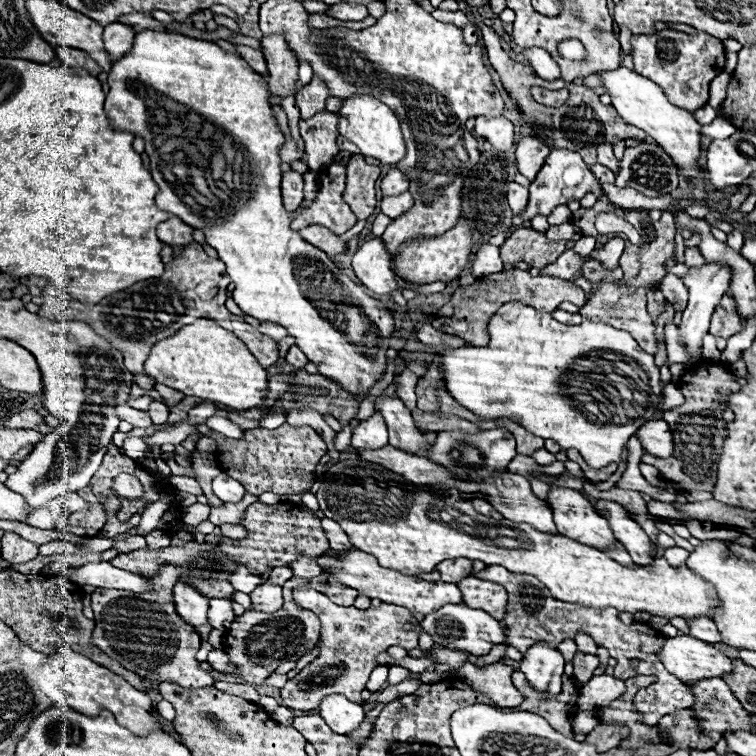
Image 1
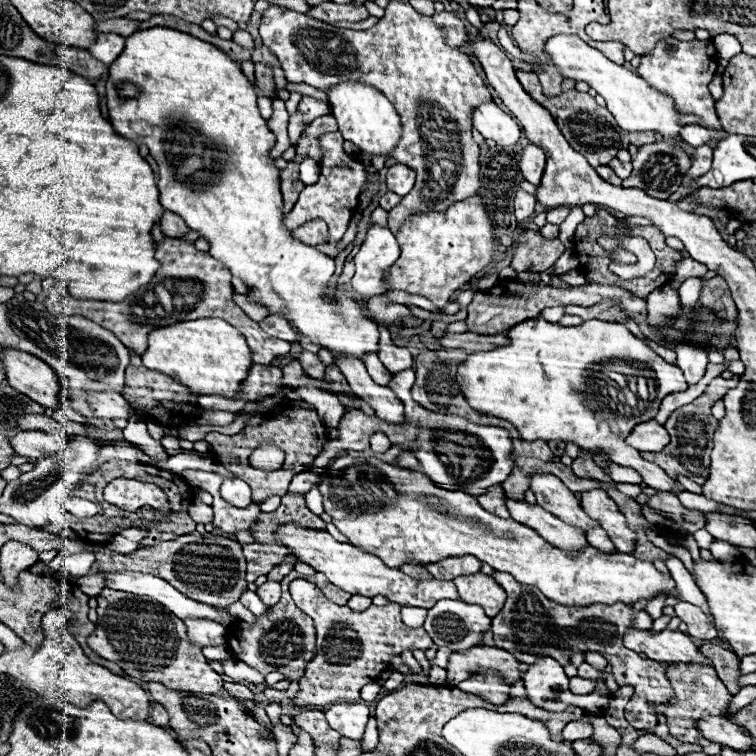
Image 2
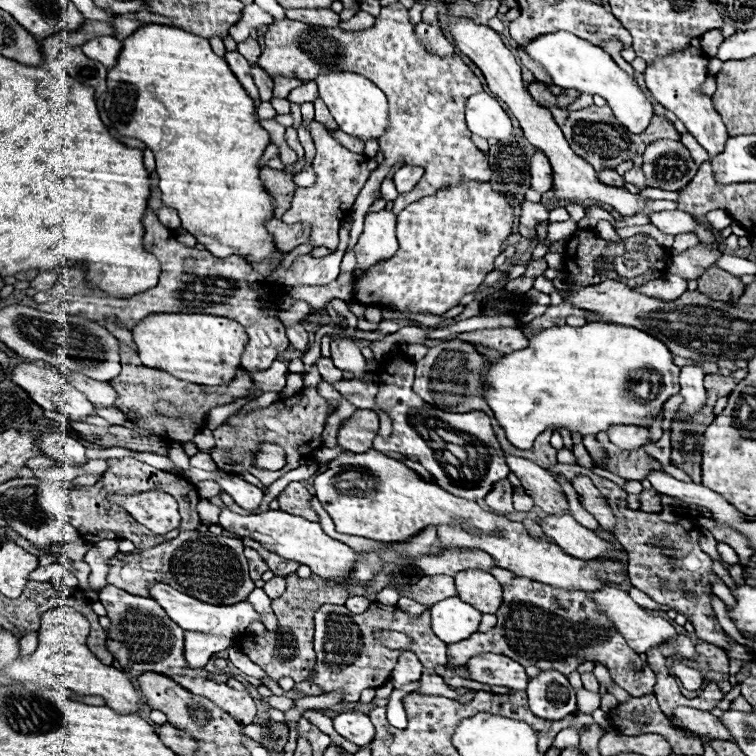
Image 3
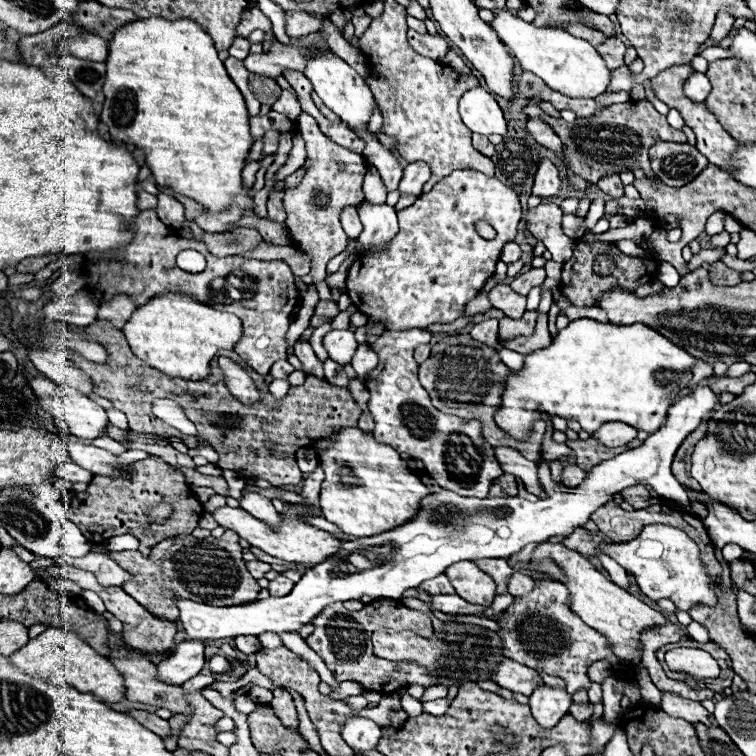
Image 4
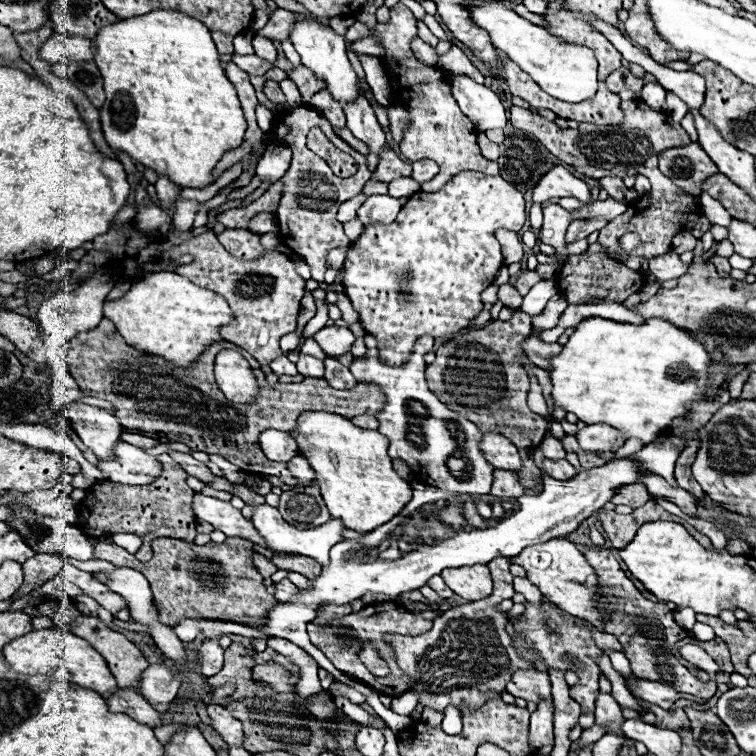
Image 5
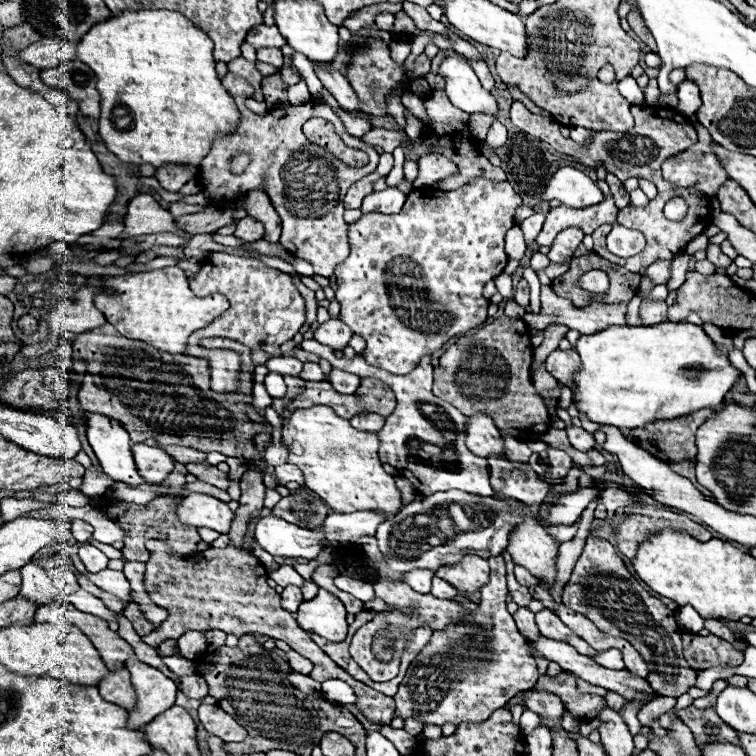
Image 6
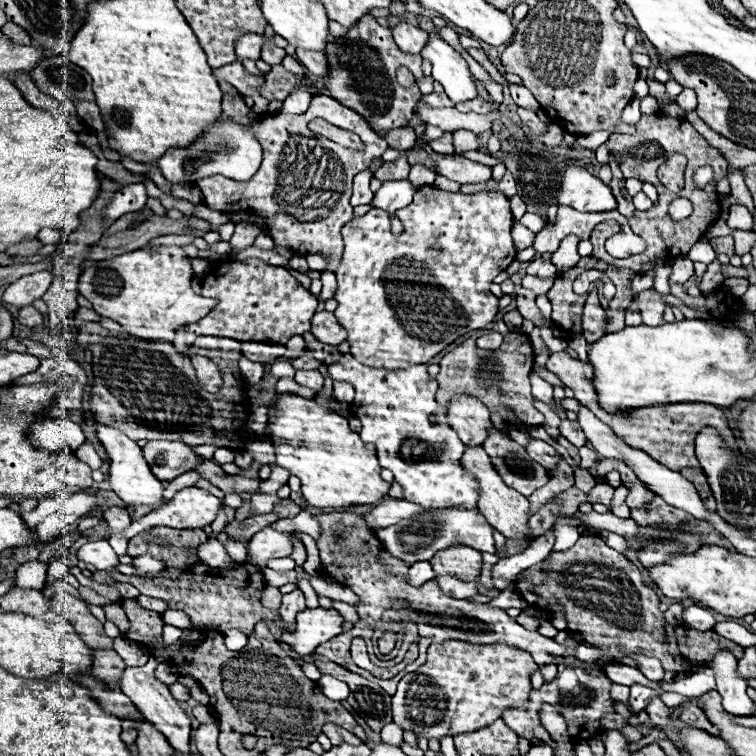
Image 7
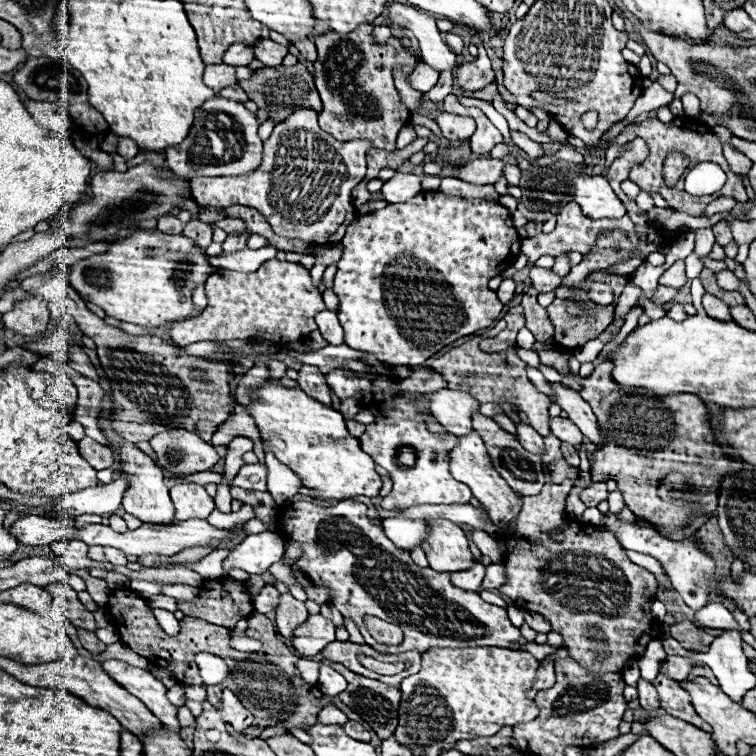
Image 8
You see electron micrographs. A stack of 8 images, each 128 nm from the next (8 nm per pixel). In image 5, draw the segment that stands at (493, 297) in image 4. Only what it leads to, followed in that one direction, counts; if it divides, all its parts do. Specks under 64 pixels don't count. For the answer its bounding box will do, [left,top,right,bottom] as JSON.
[498,282,522,310]

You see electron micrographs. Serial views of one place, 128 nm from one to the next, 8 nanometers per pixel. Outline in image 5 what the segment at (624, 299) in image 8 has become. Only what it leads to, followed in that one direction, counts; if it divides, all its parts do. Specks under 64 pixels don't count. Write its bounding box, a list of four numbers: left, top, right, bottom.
[650,252,689,280]

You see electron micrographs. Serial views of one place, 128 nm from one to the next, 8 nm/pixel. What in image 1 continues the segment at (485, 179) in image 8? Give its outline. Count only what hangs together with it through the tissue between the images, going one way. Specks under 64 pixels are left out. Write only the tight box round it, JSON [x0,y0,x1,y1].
[380,168,410,196]

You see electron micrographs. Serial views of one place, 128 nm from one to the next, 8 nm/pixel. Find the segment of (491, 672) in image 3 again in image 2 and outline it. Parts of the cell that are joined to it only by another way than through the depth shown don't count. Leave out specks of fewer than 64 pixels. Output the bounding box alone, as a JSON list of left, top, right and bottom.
[448,646,520,686]

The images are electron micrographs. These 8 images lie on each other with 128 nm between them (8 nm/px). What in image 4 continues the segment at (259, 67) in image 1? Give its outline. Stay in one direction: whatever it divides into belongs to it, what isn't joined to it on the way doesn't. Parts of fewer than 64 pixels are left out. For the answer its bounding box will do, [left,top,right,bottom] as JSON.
[250,74,282,106]

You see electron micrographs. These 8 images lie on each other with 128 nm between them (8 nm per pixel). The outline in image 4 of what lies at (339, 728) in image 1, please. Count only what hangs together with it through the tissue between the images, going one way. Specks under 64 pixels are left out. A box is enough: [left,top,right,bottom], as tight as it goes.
[342,716,382,752]

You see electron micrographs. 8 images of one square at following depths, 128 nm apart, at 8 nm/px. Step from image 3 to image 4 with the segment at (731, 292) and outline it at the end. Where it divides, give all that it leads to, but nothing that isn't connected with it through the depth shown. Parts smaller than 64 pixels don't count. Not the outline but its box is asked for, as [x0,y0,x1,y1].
[710,262,742,286]

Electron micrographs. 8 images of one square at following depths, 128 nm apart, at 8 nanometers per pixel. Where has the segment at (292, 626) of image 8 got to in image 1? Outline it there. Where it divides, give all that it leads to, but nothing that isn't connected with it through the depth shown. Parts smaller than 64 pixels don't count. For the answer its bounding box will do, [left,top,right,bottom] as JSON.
[252,584,282,612]

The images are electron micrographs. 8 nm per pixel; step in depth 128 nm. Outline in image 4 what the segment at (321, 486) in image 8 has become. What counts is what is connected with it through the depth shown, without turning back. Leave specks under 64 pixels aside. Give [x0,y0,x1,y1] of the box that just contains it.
[318,428,430,538]

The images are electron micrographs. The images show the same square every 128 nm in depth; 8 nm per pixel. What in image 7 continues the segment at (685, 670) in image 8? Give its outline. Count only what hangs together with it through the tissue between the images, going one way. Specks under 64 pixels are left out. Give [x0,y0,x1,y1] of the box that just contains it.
[632,656,664,682]

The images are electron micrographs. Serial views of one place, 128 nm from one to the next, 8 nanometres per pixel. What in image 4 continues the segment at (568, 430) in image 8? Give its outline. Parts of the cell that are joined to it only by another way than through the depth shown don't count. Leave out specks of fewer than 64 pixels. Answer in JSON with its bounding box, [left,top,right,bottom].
[592,422,638,448]

